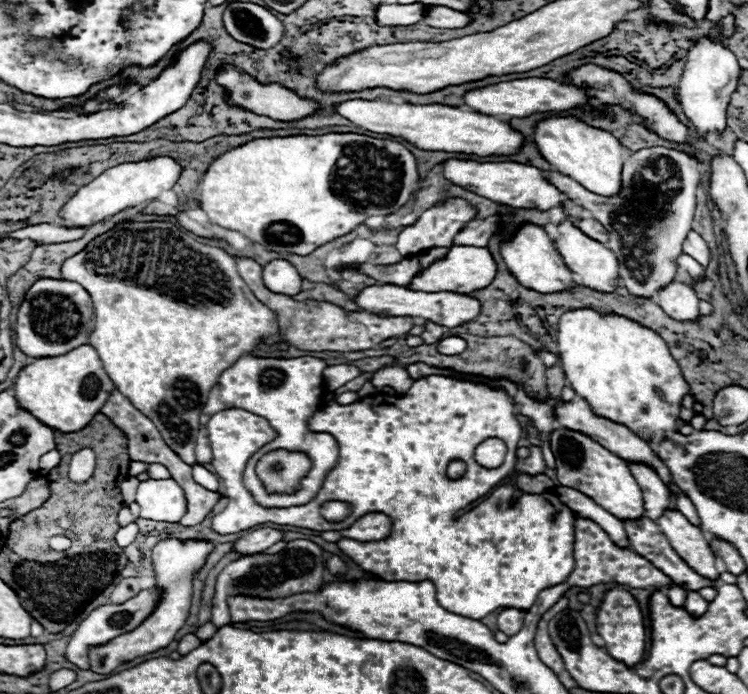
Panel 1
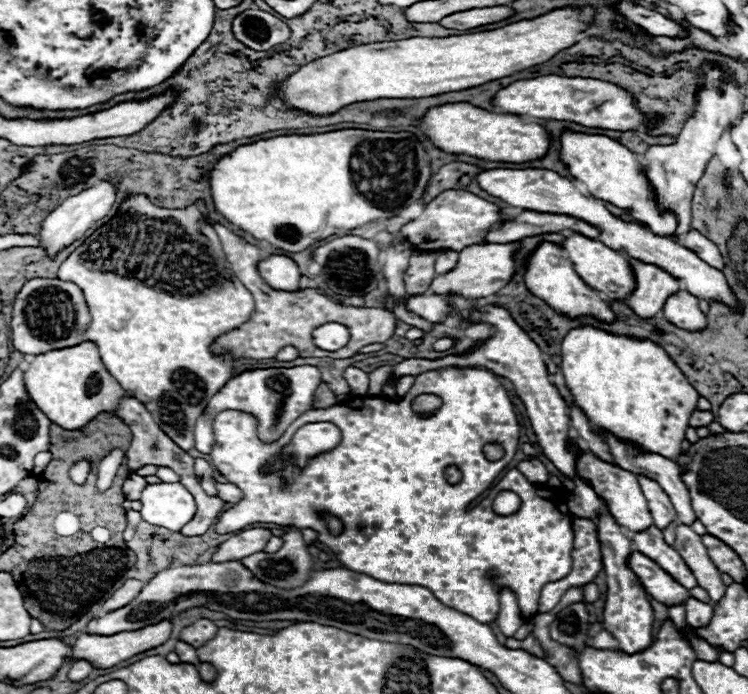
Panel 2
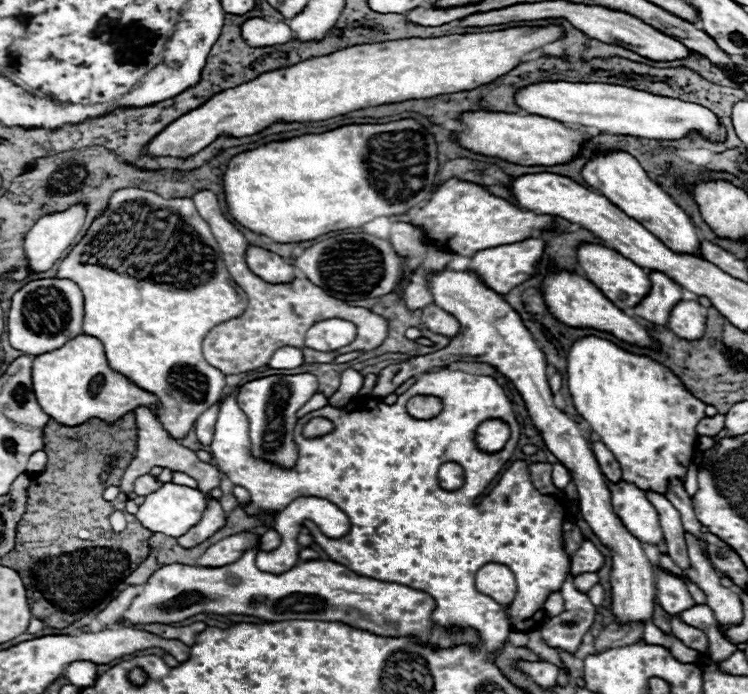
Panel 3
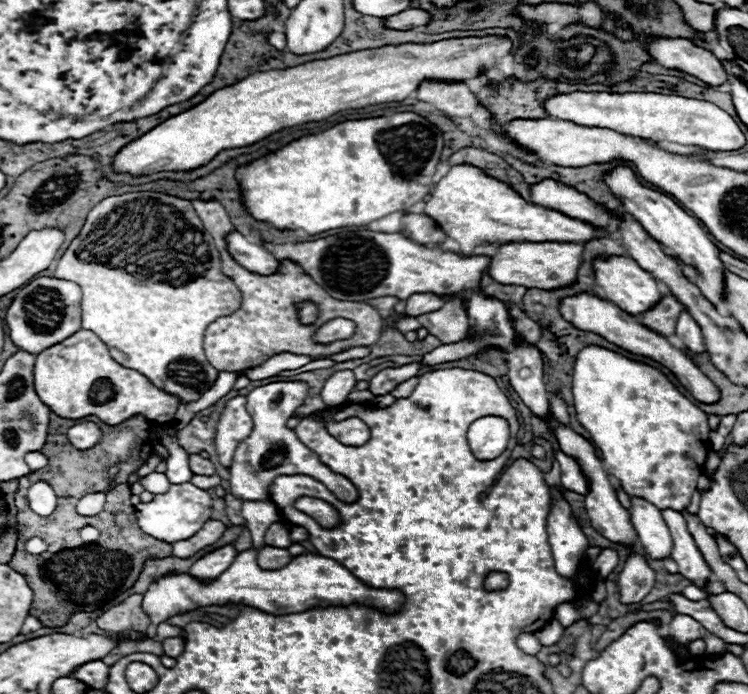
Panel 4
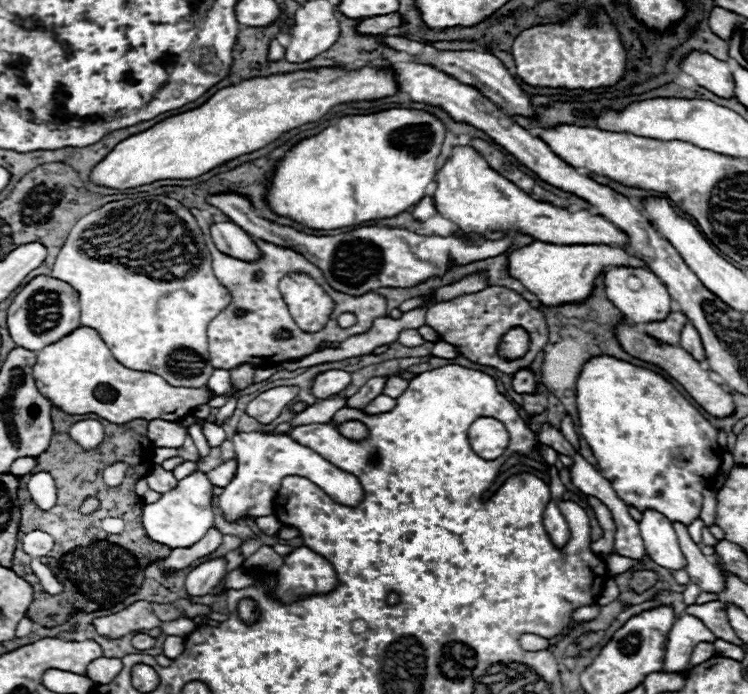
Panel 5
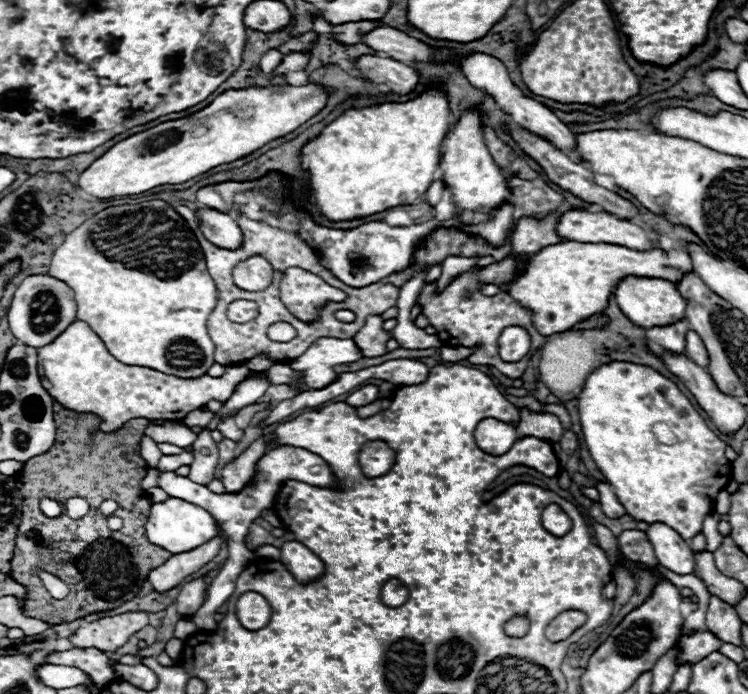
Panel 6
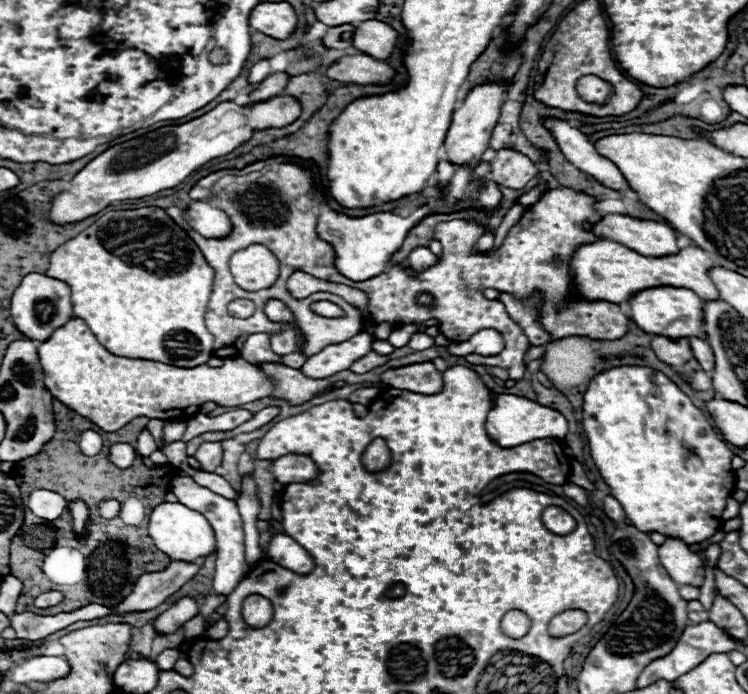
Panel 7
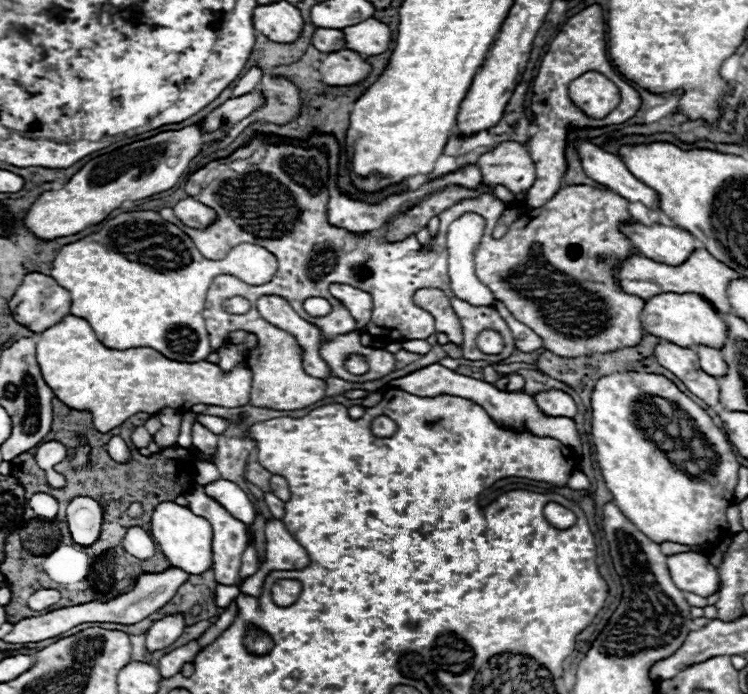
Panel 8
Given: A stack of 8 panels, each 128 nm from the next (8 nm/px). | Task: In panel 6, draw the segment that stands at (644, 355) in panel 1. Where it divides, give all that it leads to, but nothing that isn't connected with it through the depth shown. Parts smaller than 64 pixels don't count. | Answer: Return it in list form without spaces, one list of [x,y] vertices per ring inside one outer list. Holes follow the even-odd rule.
[[[612,362],[596,368],[580,392],[578,402],[584,442],[592,454],[592,460],[604,474],[606,482],[614,486],[614,494],[626,508],[626,514],[638,522],[662,522],[674,528],[684,540],[702,532],[704,518],[714,510],[716,496],[732,480],[730,460],[724,456],[726,444],[706,426],[704,418],[696,412],[690,400],[678,390],[678,386],[656,372],[650,366],[632,362]],[[668,426],[670,438],[664,444],[662,434],[656,428]]]

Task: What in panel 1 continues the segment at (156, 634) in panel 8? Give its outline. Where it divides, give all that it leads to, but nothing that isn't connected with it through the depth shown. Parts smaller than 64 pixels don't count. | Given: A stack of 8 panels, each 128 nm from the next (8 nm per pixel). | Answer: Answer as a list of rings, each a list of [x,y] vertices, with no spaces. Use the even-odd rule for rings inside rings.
[[[260,528],[260,530],[254,530],[250,534],[246,534],[244,538],[240,538],[238,542],[234,542],[234,550],[236,554],[258,554],[258,552],[264,552],[266,548],[270,548],[272,544],[280,542],[282,540],[282,532],[280,530],[274,530],[274,528]]]

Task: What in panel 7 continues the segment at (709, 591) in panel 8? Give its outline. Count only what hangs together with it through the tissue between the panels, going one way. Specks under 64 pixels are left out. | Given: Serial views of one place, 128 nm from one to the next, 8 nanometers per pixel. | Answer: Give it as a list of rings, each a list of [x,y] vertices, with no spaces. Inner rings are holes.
[[[666,538],[666,542],[658,550],[660,564],[668,570],[676,584],[686,584],[694,588],[700,588],[704,584],[704,562],[698,554],[688,550],[688,544],[678,542],[674,538]]]

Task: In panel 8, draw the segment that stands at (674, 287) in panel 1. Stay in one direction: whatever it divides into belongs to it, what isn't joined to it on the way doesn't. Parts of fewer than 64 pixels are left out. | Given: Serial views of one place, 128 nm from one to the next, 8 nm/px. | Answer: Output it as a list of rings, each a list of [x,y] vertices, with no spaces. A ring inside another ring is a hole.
[[[696,346],[694,348],[698,352],[698,358],[700,358],[700,368],[706,372],[706,374],[712,374],[714,378],[722,378],[728,374],[728,364],[722,356],[720,350],[716,348],[708,348],[708,346]]]

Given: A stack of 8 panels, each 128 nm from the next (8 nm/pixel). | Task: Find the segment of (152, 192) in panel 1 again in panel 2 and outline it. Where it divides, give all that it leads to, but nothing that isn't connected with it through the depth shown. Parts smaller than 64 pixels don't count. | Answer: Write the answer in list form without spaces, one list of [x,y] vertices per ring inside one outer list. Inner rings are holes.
[[[100,182],[100,184],[92,186],[90,190],[84,190],[72,198],[66,198],[66,202],[62,202],[56,210],[52,210],[46,216],[46,220],[42,222],[42,226],[38,230],[38,240],[40,240],[40,246],[44,248],[46,256],[54,258],[66,246],[76,242],[78,238],[82,238],[86,234],[86,230],[92,226],[92,222],[104,218],[110,212],[114,198],[116,198],[116,188],[110,182]]]

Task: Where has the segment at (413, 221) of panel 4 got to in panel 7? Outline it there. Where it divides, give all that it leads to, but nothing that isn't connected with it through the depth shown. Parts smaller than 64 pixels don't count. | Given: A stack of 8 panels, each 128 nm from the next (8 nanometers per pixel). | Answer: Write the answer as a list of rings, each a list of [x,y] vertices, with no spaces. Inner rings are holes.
[[[440,160],[440,164],[438,164],[438,172],[440,172],[440,174],[438,174],[438,184],[440,184],[440,186],[446,186],[448,180],[452,178],[454,170],[456,170],[456,166],[454,166],[452,162]]]

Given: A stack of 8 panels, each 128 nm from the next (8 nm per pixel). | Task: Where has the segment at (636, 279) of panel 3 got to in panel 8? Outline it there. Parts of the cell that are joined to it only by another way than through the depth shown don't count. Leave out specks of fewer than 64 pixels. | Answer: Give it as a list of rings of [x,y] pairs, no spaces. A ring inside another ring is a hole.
[[[672,292],[658,294],[646,300],[640,318],[646,332],[682,348],[692,348],[696,344],[696,346],[710,346],[720,350],[728,338],[726,320],[716,312],[716,308],[712,308],[704,298],[696,294],[672,294]]]

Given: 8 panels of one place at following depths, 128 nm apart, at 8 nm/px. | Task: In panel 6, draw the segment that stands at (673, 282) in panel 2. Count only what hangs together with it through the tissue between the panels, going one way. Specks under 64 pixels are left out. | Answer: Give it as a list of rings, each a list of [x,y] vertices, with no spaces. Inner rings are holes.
[[[676,322],[672,326],[664,326],[664,328],[648,328],[646,338],[650,342],[654,342],[656,346],[662,346],[668,352],[684,354],[686,332],[688,332],[688,322]]]

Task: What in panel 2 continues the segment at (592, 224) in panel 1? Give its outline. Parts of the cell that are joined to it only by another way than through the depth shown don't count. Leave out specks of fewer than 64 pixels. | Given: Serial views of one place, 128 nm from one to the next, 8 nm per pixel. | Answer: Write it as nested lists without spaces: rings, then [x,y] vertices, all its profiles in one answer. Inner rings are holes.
[[[524,212],[516,218],[508,218],[500,228],[492,230],[486,240],[488,242],[516,242],[524,240],[528,236],[538,236],[538,234],[554,234],[562,230],[574,230],[578,234],[584,234],[588,238],[600,236],[600,230],[586,224],[584,220],[572,218],[572,216],[562,216],[562,214],[540,214],[540,212]]]

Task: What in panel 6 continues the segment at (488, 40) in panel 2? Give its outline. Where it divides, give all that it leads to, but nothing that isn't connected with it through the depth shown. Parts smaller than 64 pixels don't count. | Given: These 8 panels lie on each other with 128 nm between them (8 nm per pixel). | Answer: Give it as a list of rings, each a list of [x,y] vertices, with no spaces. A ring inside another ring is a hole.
[[[272,84],[268,88],[254,86],[246,90],[228,90],[210,106],[192,116],[158,124],[114,144],[104,156],[100,156],[80,174],[78,186],[88,196],[102,200],[142,194],[162,184],[182,184],[210,170],[212,166],[234,162],[258,150],[266,142],[290,134],[318,114],[324,108],[326,98],[326,90],[316,84]]]

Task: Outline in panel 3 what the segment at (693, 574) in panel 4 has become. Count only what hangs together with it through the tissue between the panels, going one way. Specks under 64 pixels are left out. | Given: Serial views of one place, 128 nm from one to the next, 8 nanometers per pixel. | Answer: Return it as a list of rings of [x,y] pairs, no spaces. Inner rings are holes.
[[[646,492],[646,498],[652,502],[652,506],[656,506],[656,512],[660,514],[660,524],[664,526],[664,540],[668,546],[668,556],[676,562],[676,566],[680,566],[682,570],[688,570],[690,558],[688,558],[688,546],[684,540],[686,532],[682,528],[680,514],[670,504],[670,500],[666,500],[662,494]]]

